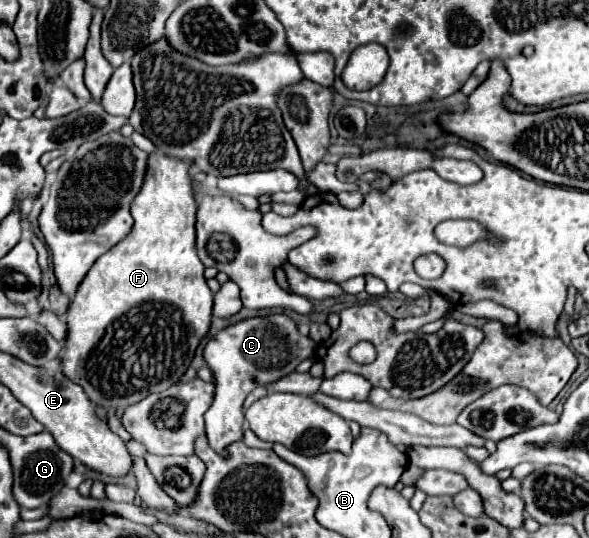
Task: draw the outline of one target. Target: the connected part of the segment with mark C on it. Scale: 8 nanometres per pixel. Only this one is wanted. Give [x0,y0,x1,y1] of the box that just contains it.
[205,315,315,457]

